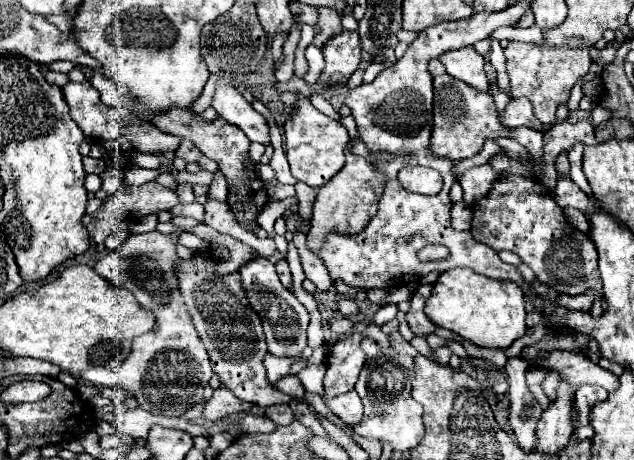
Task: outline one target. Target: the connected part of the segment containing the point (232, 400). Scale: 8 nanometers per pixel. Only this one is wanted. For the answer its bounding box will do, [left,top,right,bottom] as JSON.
[202,386,252,422]

